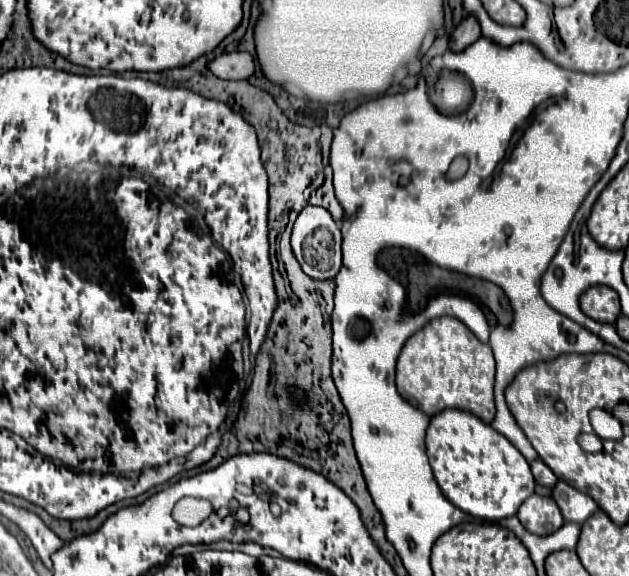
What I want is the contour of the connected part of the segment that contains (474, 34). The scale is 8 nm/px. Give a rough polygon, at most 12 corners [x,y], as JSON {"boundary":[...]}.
{"boundary":[[474,16],[450,36],[450,50],[462,52],[480,38],[480,26]]}

